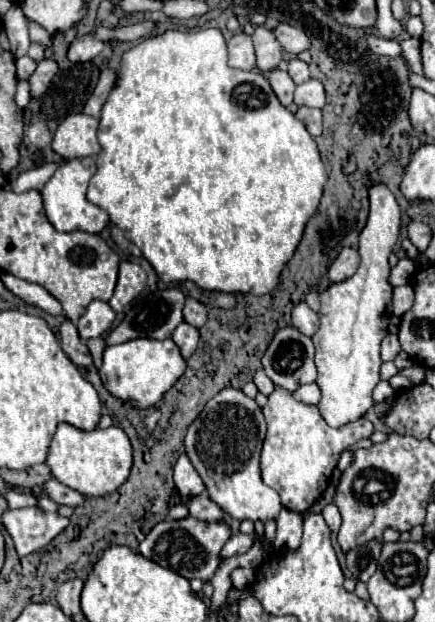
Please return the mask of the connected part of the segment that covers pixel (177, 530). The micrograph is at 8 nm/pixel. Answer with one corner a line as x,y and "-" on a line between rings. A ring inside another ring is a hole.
183,518
173,522
163,520
145,536
145,540
139,544
139,552
187,580
199,578
203,582
209,582
221,564
219,554
227,538
231,538
231,526
225,522
203,522
197,518

